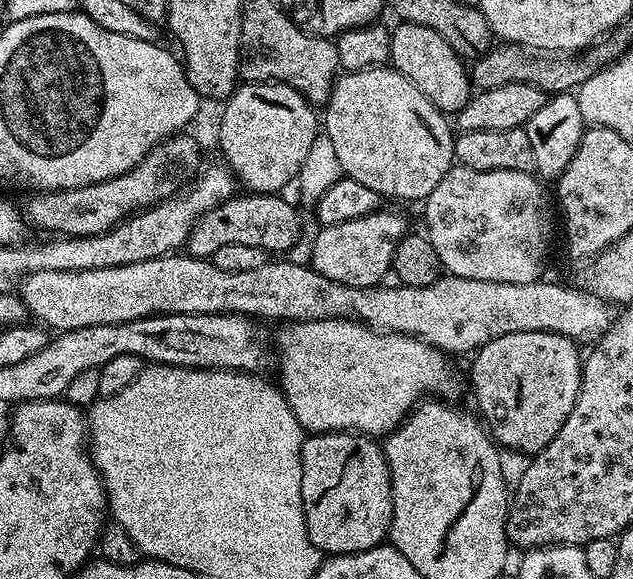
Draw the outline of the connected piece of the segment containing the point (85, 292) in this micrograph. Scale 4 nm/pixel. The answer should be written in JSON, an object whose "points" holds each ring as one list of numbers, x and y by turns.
{"points":[[175,252,173,254,165,254,163,258,140,260,140,264,128,264,127,266,92,268,91,270,77,270,76,272,32,272,31,274,26,275,20,283,20,297,23,304,25,304,27,311,29,311,33,317,35,314,35,316,39,318,35,319,37,319,43,327,49,328,54,332,75,330,76,328,84,328,85,326,91,326,92,324,124,324,128,320,150,318,154,314,245,314,255,320,266,320,262,318,279,318,277,321,282,324,287,322,328,320,329,318,353,318,357,321,365,322,367,326,373,326,375,330,385,330,392,334,407,334,413,338,419,338,420,341,427,342,429,346,434,346,437,350,445,350,446,353,451,356,466,353,469,355,471,352,478,351,484,344,488,344,500,336,508,336,512,332,556,332,557,334,563,334,566,338,573,338,582,344,593,344,597,342,598,339,606,333,606,329,608,329,612,323,612,316,610,316,611,307,607,305,603,299,597,298,594,294,585,292,583,289,579,288,579,290,572,290,568,286,561,286,558,282,546,281,547,280,539,280,537,282,529,282,528,284,500,284,499,282,489,282,488,280,468,280,467,278,461,278,455,274,443,273,442,277,438,278,432,284,428,284,424,288,404,286,401,284,393,284,394,286,386,286,387,284,367,287,349,286,348,284,340,284,336,280,328,280,328,276,320,276,320,272,313,270,310,265,301,266,300,264,292,264,287,260,281,260,281,262,267,260,261,268,255,268,249,272,220,272,220,268,216,268,216,264,211,259,192,258,185,252]]}

